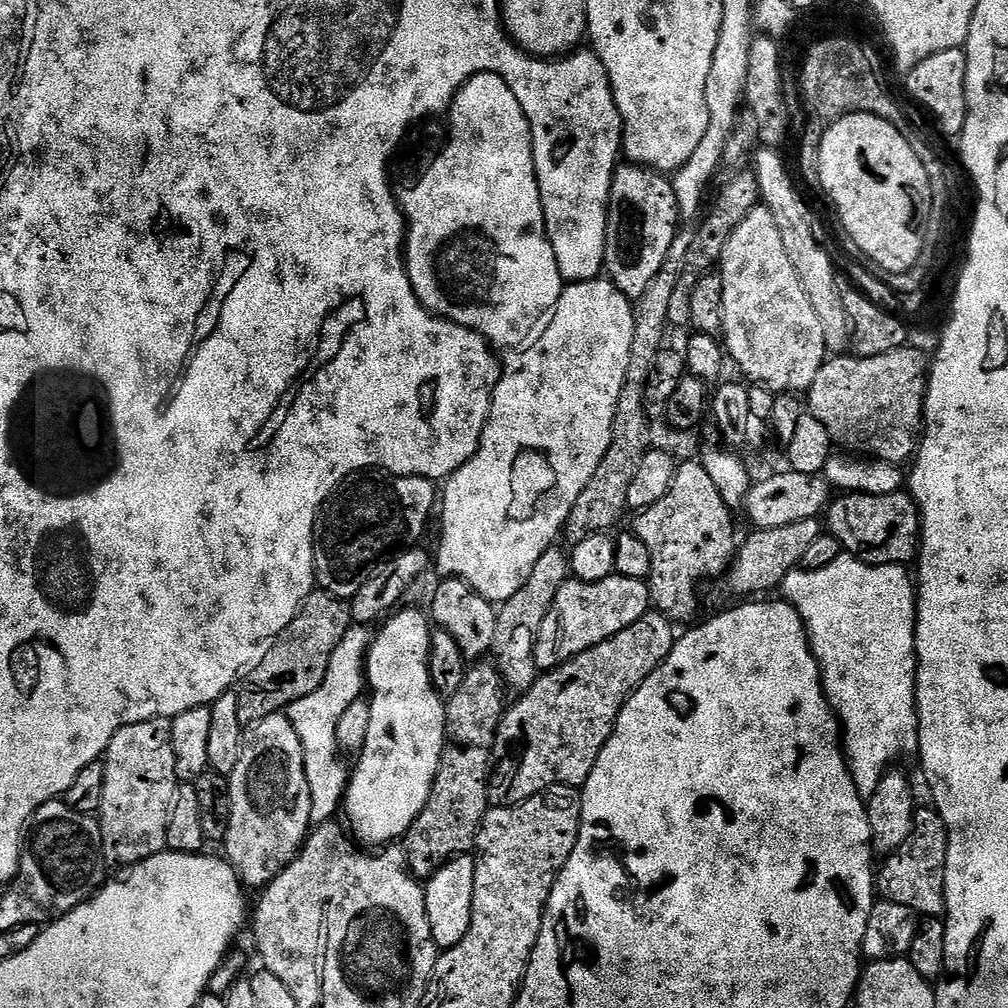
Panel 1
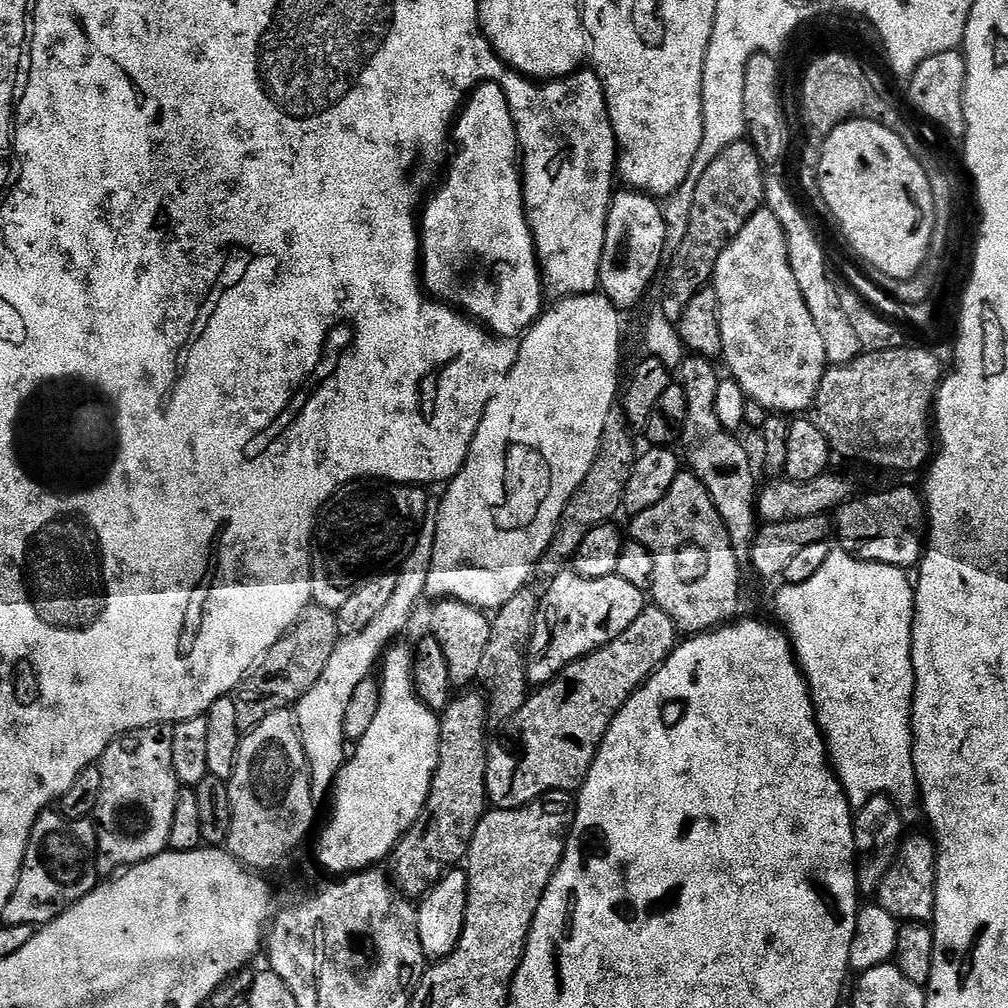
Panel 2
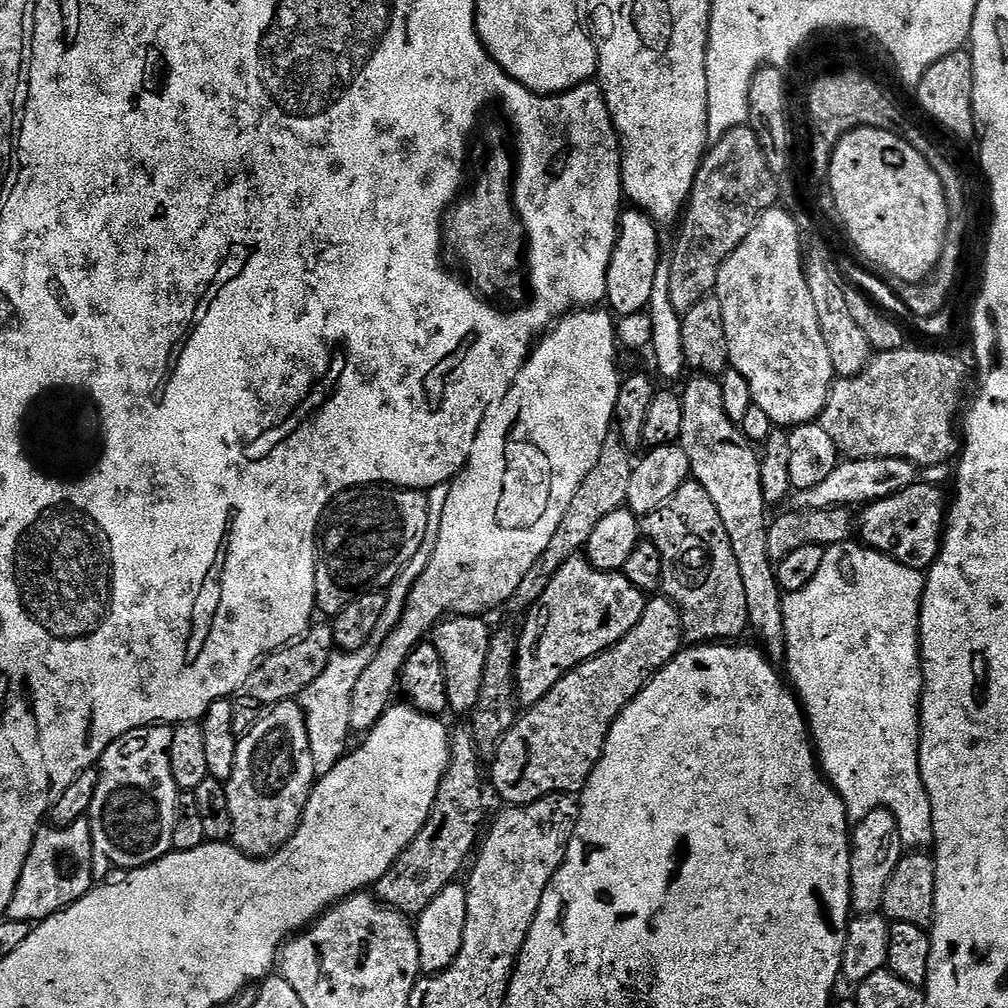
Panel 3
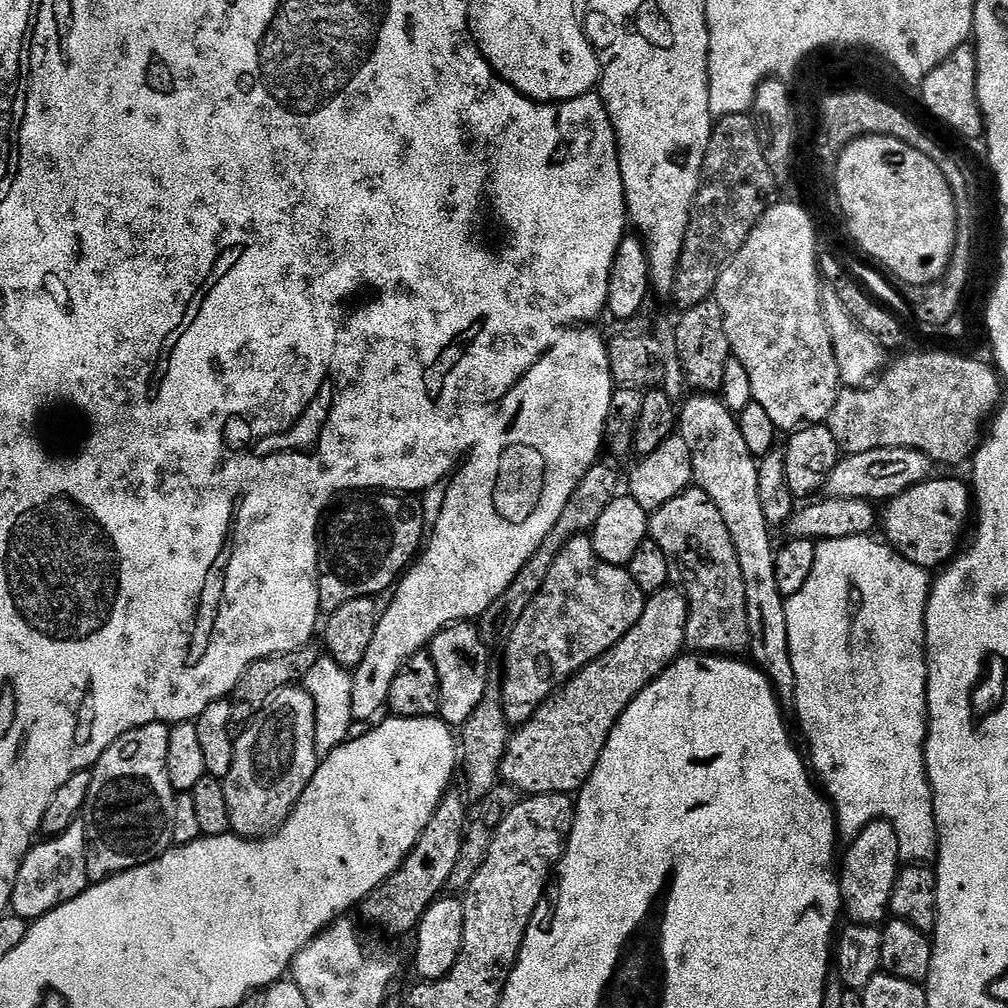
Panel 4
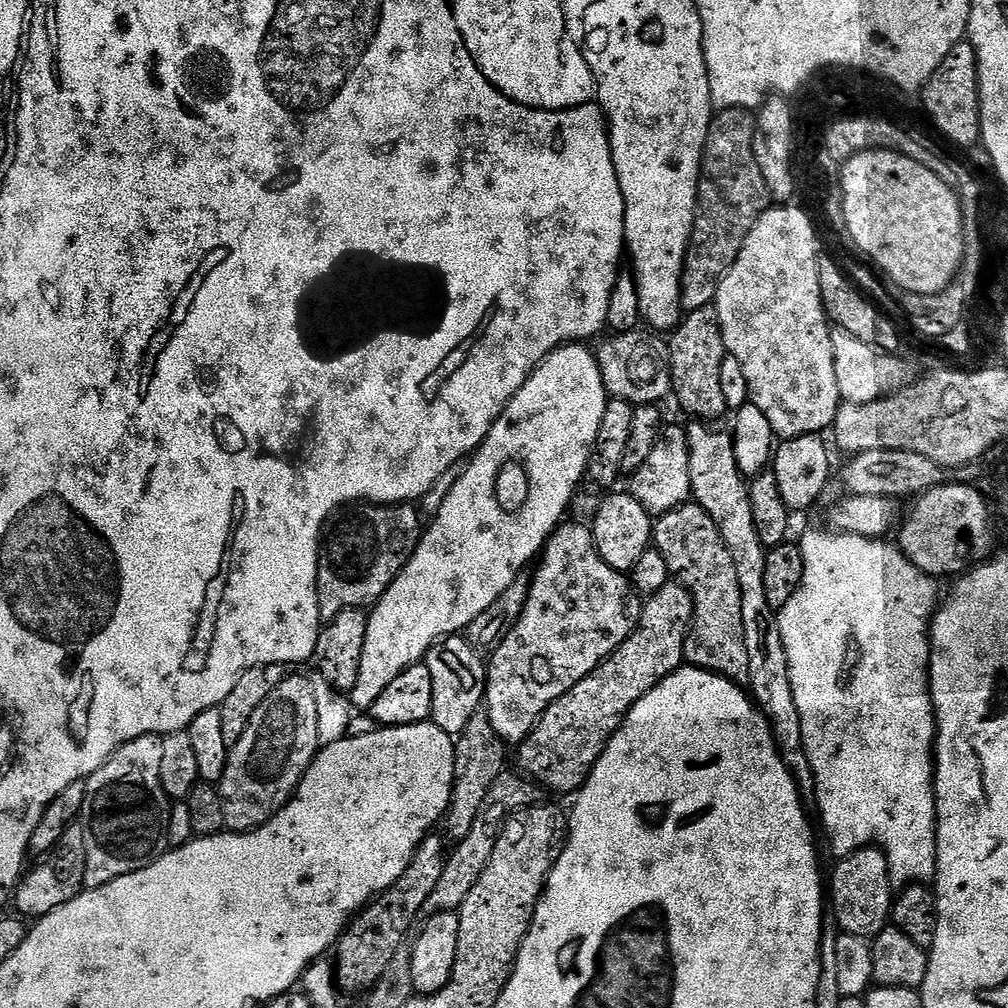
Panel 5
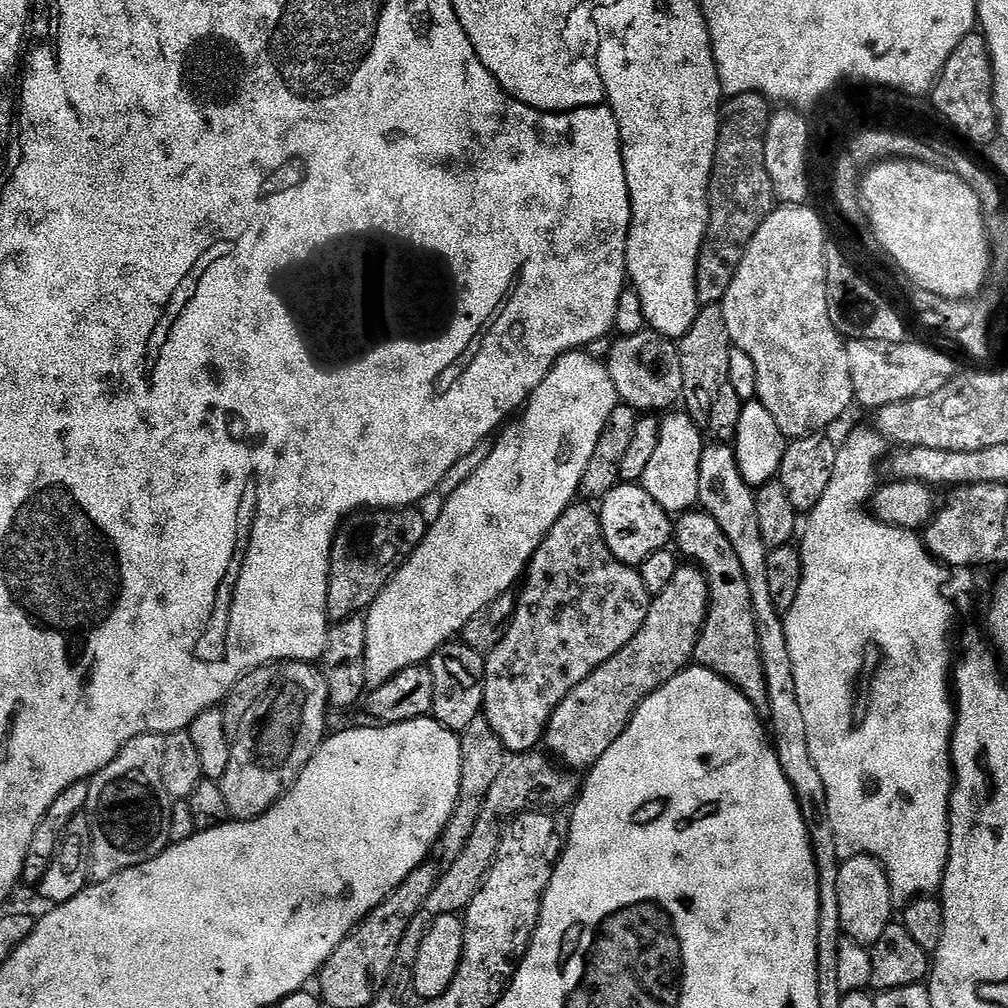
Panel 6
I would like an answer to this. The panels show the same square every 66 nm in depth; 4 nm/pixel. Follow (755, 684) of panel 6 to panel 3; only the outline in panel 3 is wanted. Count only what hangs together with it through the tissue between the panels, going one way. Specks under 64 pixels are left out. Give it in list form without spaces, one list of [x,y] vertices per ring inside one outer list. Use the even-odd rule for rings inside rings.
[[[689,478],[661,508],[643,517],[642,532],[647,540],[658,546],[658,554],[662,554],[662,592],[680,611],[682,636],[689,645],[732,642],[743,637],[740,635],[744,631],[749,631],[747,594],[742,586],[742,575],[730,534],[723,526],[713,499],[698,481]]]

